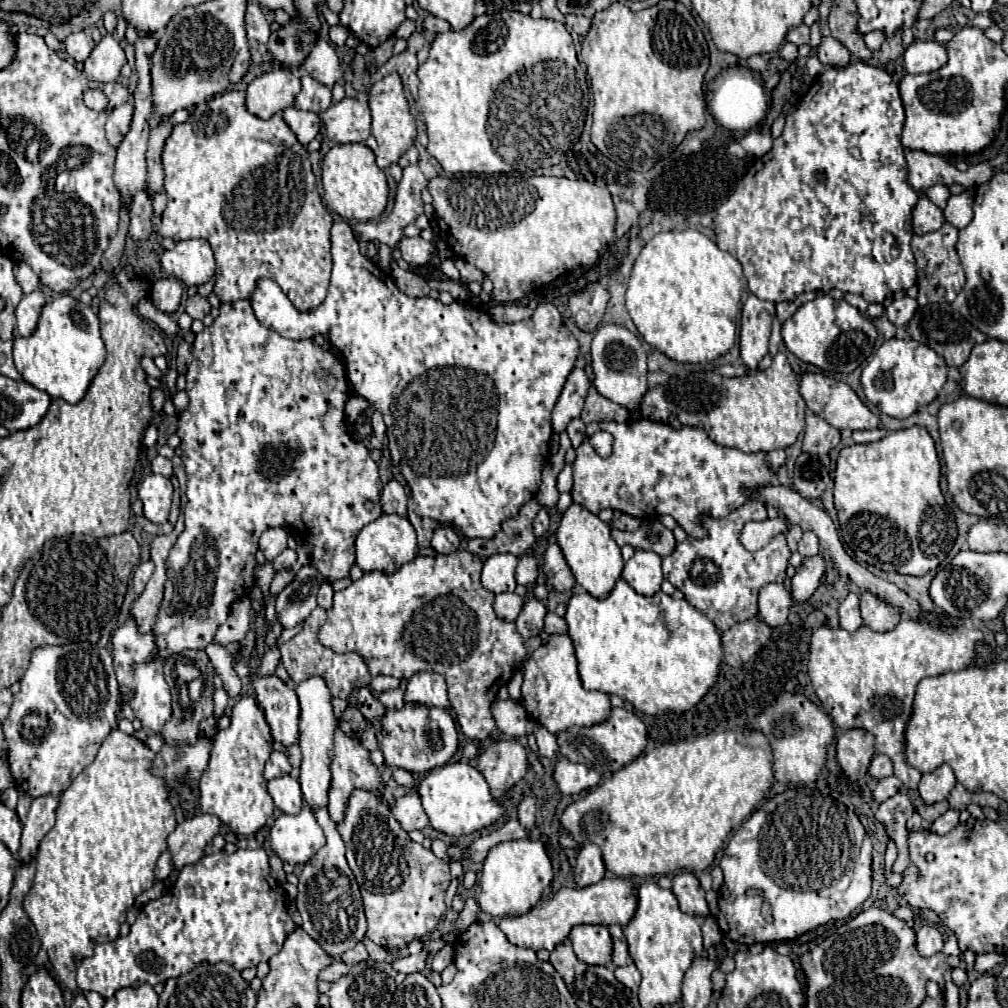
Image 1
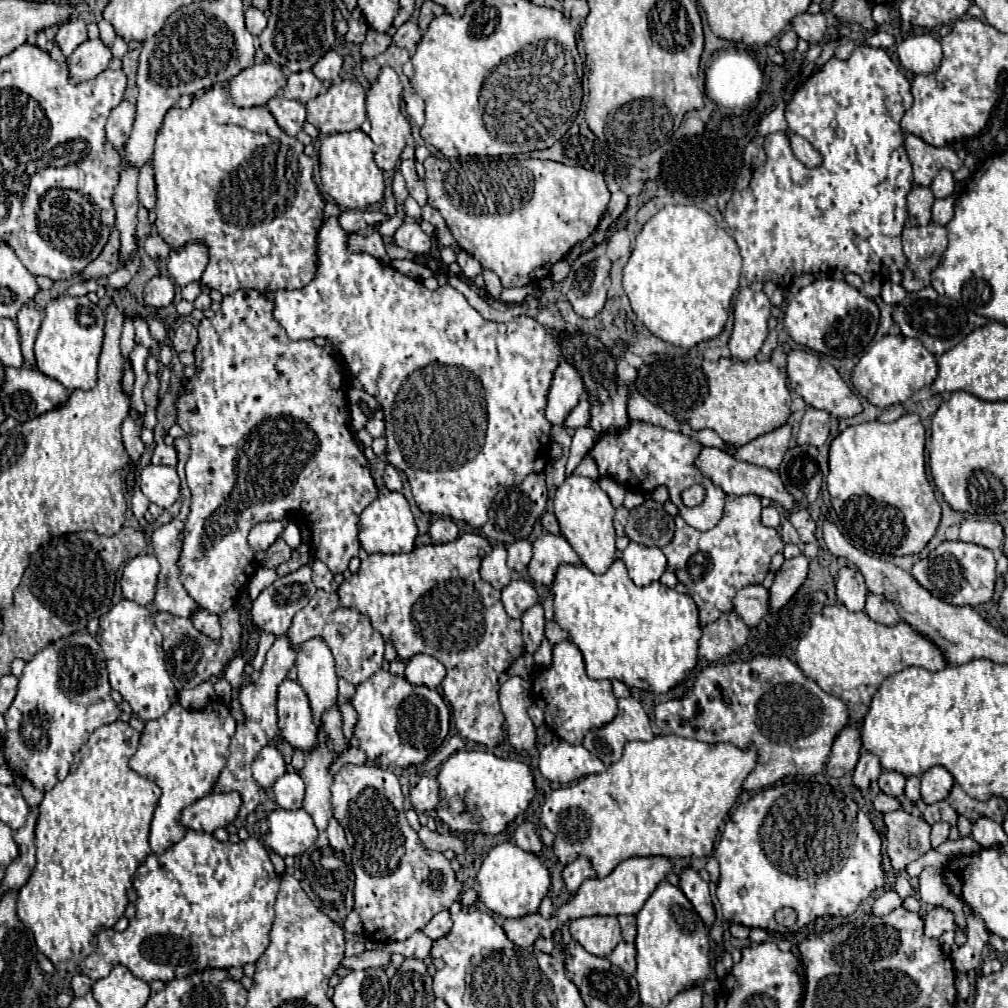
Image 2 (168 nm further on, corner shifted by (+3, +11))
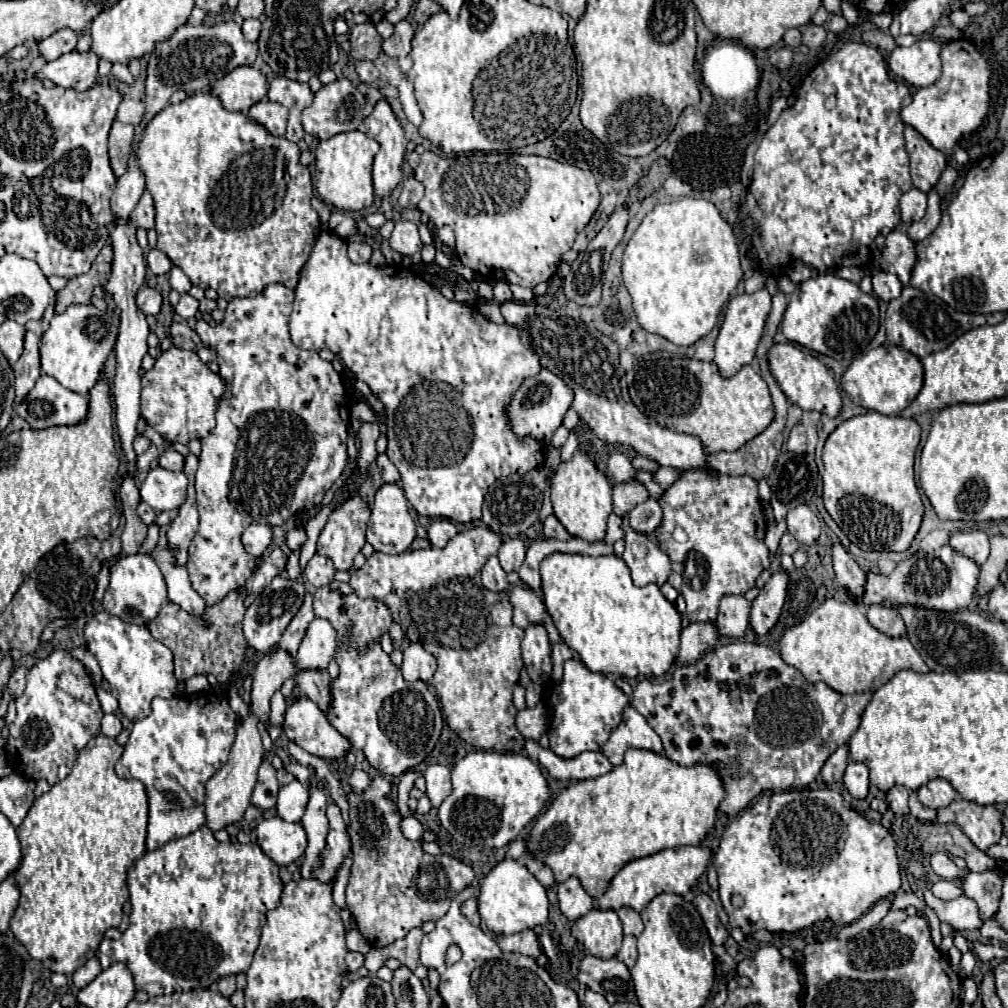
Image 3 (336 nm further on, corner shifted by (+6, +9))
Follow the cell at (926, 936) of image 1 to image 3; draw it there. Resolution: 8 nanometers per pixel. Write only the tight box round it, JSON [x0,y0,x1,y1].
[923,887,983,931]

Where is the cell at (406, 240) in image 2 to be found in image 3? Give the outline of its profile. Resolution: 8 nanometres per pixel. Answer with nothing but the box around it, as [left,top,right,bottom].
[389,221,423,255]

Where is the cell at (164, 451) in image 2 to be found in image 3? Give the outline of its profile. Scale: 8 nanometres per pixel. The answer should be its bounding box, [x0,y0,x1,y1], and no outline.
[159,449,183,471]

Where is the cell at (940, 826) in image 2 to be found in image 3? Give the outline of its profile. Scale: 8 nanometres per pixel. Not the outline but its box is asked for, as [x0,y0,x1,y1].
[929,855,965,879]

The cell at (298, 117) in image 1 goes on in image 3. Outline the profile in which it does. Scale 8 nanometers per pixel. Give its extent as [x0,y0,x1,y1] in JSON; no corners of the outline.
[247,99,287,137]

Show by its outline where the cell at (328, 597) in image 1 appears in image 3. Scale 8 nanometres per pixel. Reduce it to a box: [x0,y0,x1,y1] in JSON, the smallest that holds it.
[305,553,335,587]

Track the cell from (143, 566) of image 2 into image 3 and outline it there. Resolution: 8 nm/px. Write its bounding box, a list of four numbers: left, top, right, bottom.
[103,553,167,625]

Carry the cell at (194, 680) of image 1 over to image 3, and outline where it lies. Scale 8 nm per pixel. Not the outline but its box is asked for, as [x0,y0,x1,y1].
[149,591,247,683]

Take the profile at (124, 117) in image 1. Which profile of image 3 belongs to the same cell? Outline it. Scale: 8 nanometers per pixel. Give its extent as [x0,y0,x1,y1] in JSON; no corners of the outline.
[109,121,135,177]

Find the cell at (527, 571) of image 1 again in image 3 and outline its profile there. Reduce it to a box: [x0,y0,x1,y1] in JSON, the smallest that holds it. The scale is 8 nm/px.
[497,539,525,573]

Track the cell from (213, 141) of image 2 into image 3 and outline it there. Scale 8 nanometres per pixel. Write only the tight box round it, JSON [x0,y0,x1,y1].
[137,93,321,301]

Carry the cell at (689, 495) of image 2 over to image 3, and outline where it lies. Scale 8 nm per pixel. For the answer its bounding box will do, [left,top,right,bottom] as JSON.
[655,471,771,623]

